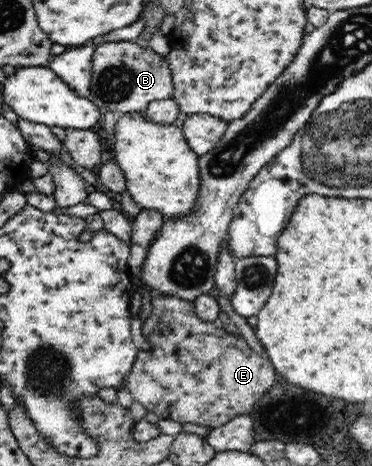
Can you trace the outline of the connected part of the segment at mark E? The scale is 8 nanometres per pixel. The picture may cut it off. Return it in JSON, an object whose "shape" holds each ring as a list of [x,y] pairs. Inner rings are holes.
{"shape":[[[158,294],[151,297],[152,310],[150,316],[143,321],[143,328],[141,330],[142,335],[148,343],[150,343],[150,348],[148,350],[139,350],[139,353],[132,364],[130,373],[127,375],[126,388],[133,395],[133,399],[140,403],[147,412],[156,413],[159,419],[173,419],[174,421],[179,421],[181,424],[193,423],[196,425],[205,425],[214,429],[228,423],[233,417],[238,415],[249,414],[253,411],[254,406],[264,393],[268,393],[268,389],[272,387],[274,381],[275,367],[271,365],[269,359],[261,359],[258,352],[255,352],[243,338],[237,335],[232,335],[222,328],[216,327],[215,324],[207,323],[201,320],[194,311],[194,304],[190,300],[184,300],[176,298],[174,296],[162,296]]]}

